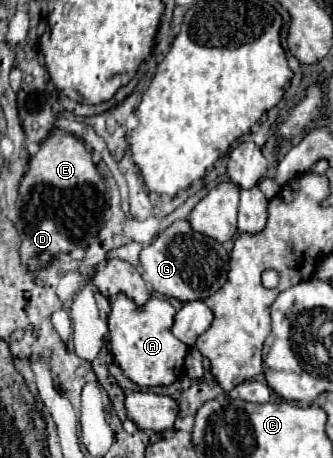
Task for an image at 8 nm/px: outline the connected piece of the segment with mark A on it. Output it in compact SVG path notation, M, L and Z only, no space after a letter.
M117 295L111 301L111 313L107 319L109 347L115 363L139 387L171 385L183 375L183 361L189 353L189 347L171 333L175 313L177 311L169 301L157 297L151 297L143 307L137 307L125 295Z

